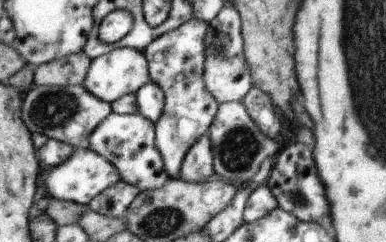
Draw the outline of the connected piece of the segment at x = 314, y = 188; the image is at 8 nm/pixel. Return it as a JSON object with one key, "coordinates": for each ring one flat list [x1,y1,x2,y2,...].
{"coordinates":[[291,144,281,148,273,156,273,170,265,180,271,196,277,202,277,208,285,210,287,214,295,216,299,222,323,222,329,220,329,202,325,198,325,188,313,170,313,156,311,150,303,144]]}

